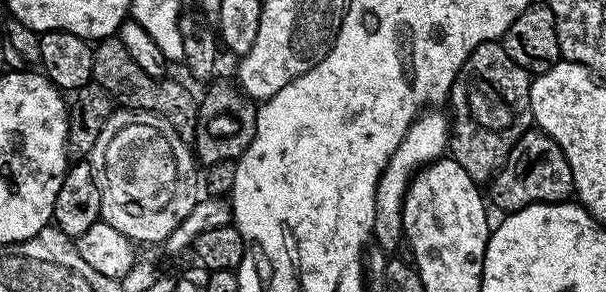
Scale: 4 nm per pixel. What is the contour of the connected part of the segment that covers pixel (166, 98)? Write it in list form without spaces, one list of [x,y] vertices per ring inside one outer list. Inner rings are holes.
[[[117,36],[104,38],[93,49],[92,79],[109,92],[112,103],[124,110],[141,110],[144,115],[156,114],[168,122],[166,125],[177,135],[178,141],[188,144],[195,141],[195,125],[199,115],[199,102],[179,82],[170,76],[154,78],[134,62],[133,56],[125,52],[125,44]],[[179,133],[179,134],[178,134]]]

